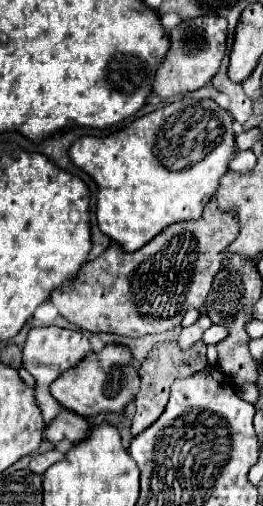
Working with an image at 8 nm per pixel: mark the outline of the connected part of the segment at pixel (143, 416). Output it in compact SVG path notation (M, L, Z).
M164 340L164 342L158 342L146 356L146 360L142 362L140 366L140 390L134 398L136 402L136 414L134 414L134 420L132 420L132 436L140 434L142 430L146 430L148 426L152 426L164 412L166 404L168 404L168 390L170 390L170 384L176 380L176 378L184 378L184 376L190 376L190 374L196 374L196 372L202 372L204 368L208 366L208 360L206 360L206 344L202 340L198 340L194 346L190 346L188 350L180 350L178 348L178 342L174 340Z

